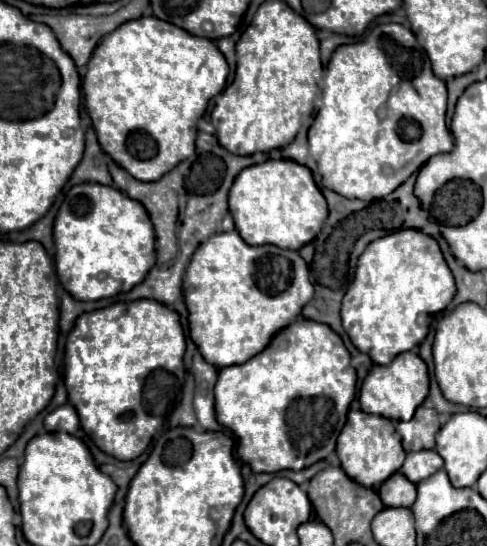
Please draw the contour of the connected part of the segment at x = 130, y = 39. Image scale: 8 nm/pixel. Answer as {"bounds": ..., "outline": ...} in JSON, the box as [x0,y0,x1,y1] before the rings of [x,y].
{"bounds":[82,16,228,182],"outline":[[[156,16],[128,20],[112,34],[106,34],[98,42],[86,68],[82,94],[98,142],[116,164],[140,182],[156,182],[178,162],[194,154],[196,122],[206,112],[208,100],[224,88],[228,78],[228,64],[212,40],[192,36]]]}

